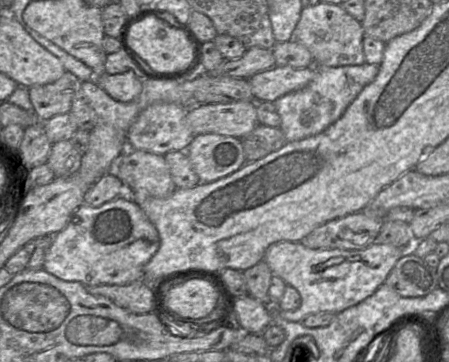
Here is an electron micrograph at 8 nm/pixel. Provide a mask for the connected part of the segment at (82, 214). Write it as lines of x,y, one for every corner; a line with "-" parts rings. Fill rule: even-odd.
128,195
119,196
99,207
81,205
69,222
54,236
43,269
64,281
76,281
85,286
127,285
143,279
143,268
160,247
159,233
140,207

